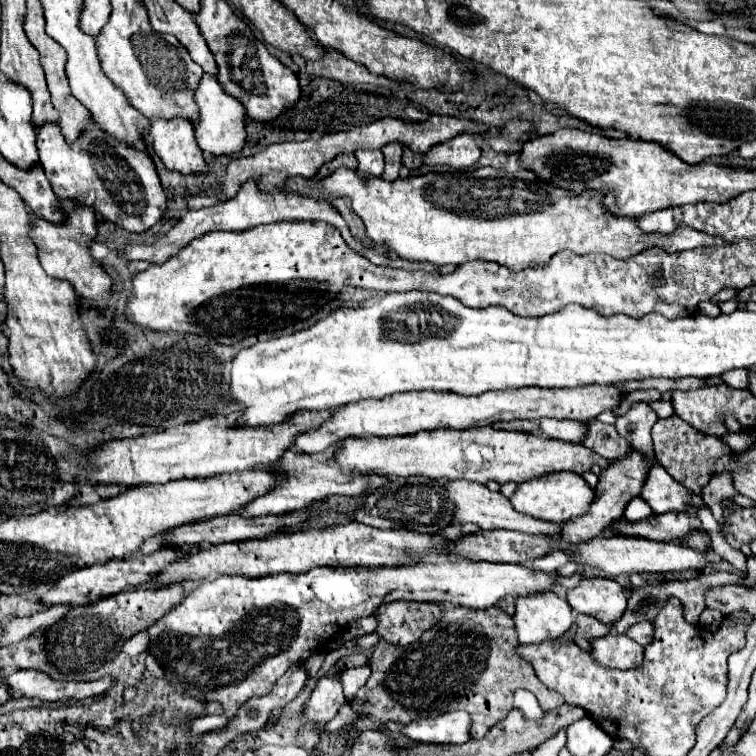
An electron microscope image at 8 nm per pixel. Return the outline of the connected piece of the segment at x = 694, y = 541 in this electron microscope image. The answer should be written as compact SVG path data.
M700 530L696 536L688 536L688 540L682 540L684 544L692 544L692 548L710 548L710 538L706 538L706 532Z

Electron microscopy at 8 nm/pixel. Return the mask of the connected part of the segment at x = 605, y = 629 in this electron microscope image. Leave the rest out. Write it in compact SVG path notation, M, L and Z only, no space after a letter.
M580 614L578 620L576 620L576 628L574 628L574 632L576 632L574 644L578 644L584 652L590 652L590 650L592 650L590 642L592 642L594 638L602 638L602 636L610 634L610 630L612 630L612 628L610 628L608 624L602 624L602 622L598 622L596 618L592 618L592 616Z

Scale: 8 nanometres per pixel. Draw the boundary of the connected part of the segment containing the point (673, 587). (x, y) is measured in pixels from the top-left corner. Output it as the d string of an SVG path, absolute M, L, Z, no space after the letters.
M714 572L708 576L698 576L692 580L670 580L664 584L664 594L672 594L684 602L686 618L692 624L698 624L702 610L706 608L704 594L710 588L726 586L726 584L744 584L746 576L732 572Z

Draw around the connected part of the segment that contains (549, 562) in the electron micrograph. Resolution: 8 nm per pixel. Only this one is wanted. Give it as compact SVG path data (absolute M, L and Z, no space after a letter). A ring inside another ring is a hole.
M552 552L552 554L548 554L546 558L528 562L526 566L528 566L528 568L534 568L534 570L546 570L546 572L552 572L552 570L558 570L560 566L564 566L568 560L570 560L568 554L564 554L564 552Z

